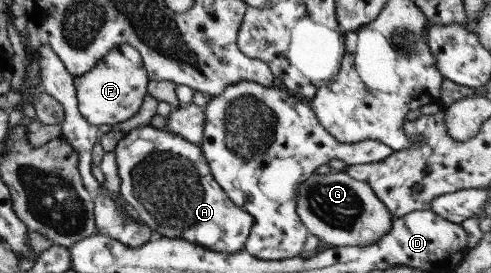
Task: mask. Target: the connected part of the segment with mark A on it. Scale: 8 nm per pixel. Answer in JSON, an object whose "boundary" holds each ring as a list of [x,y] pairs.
{"boundary":[[[148,123],[126,133],[113,154],[120,178],[119,195],[155,236],[185,239],[218,253],[244,249],[251,218],[228,200],[210,173],[199,145]]]}

